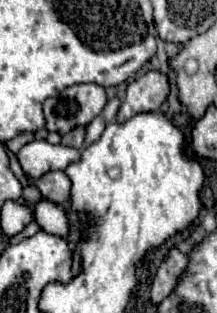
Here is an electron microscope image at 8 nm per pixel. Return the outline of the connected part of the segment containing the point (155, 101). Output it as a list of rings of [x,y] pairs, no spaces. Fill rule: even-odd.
[[[148,71],[136,81],[128,85],[126,97],[118,111],[118,121],[126,121],[128,117],[144,111],[158,111],[170,93],[168,77],[160,71]]]

